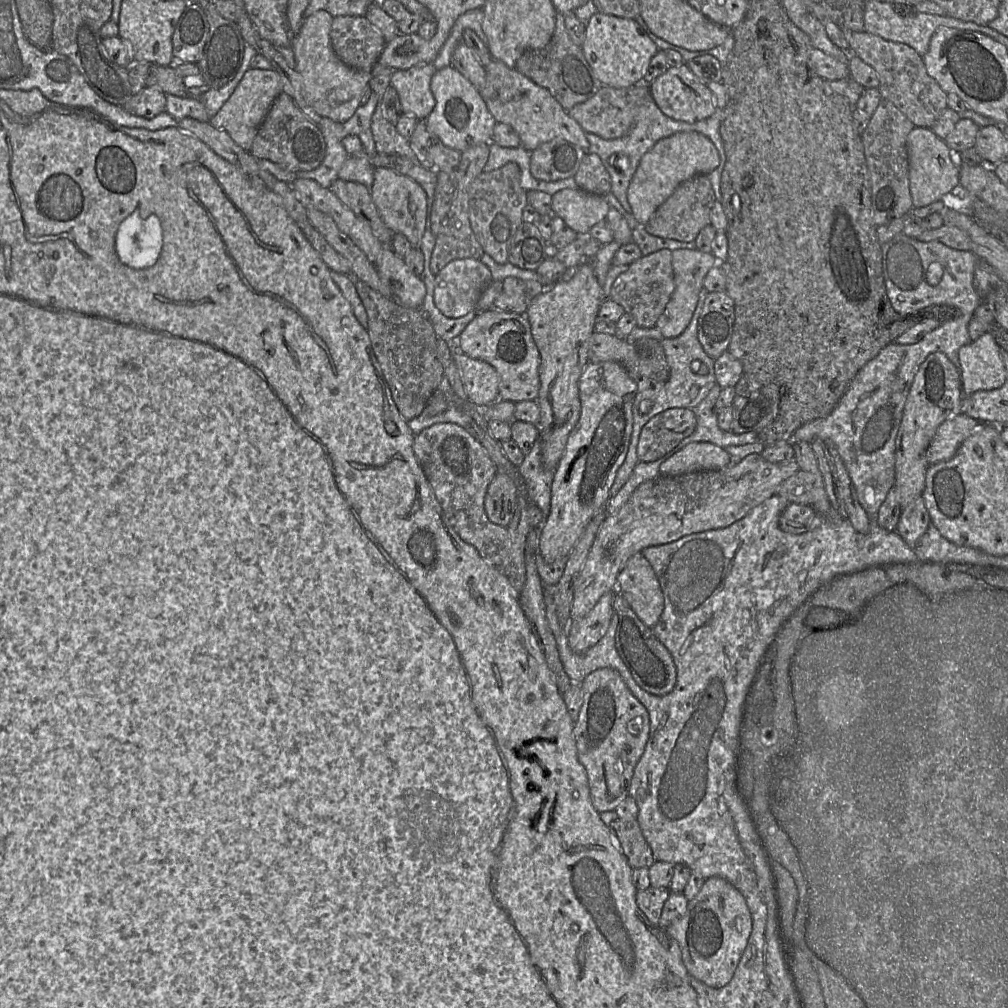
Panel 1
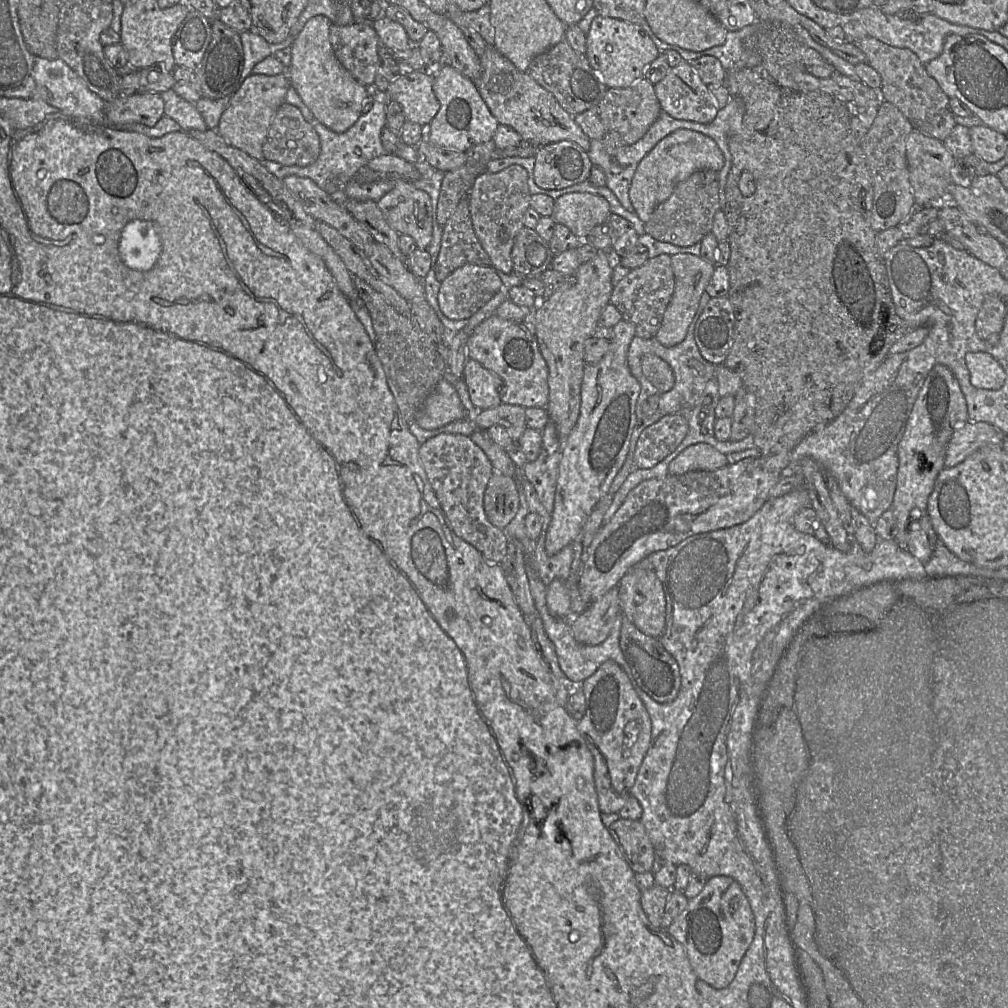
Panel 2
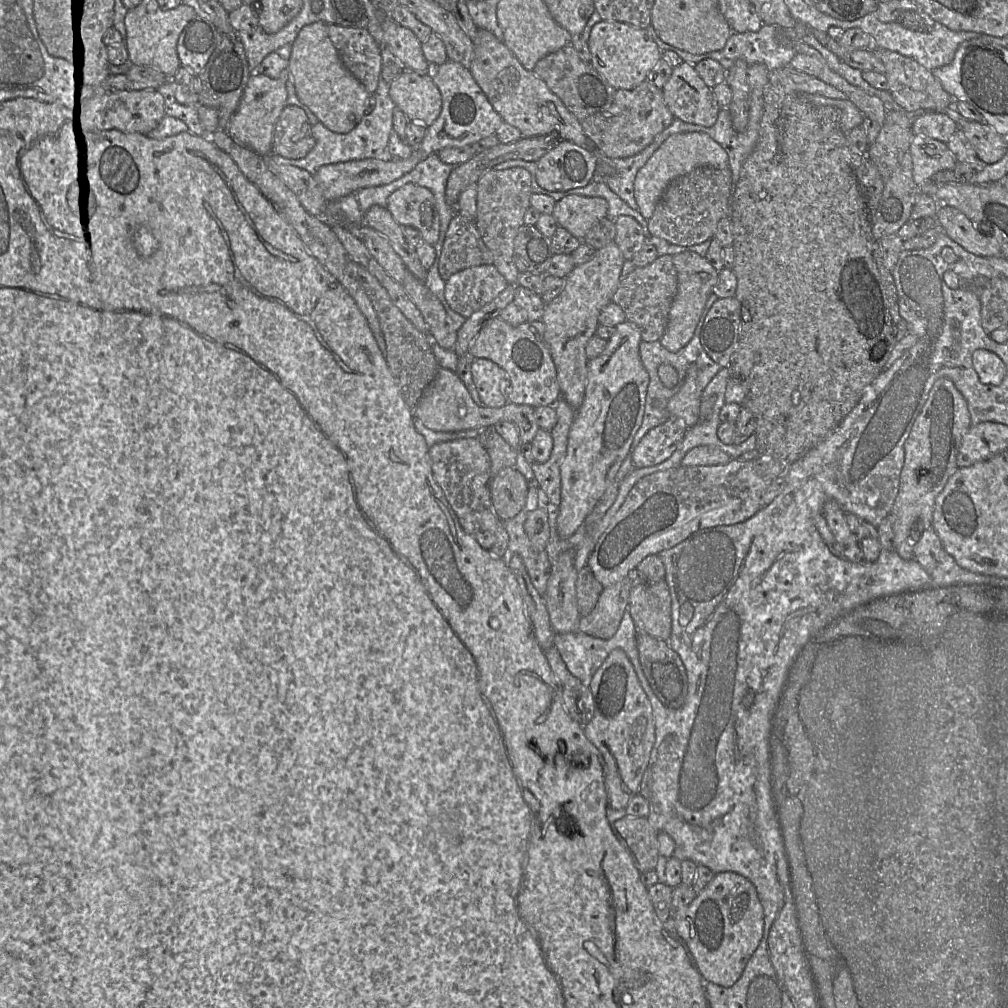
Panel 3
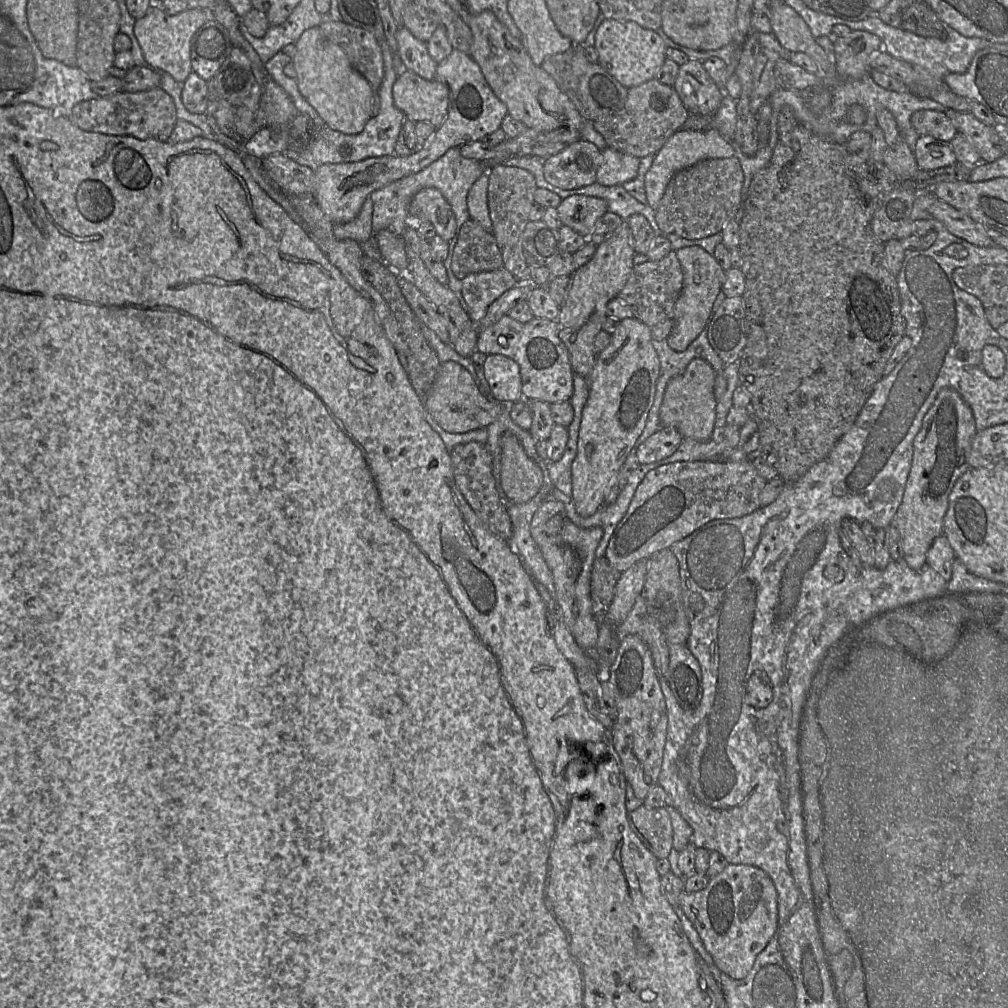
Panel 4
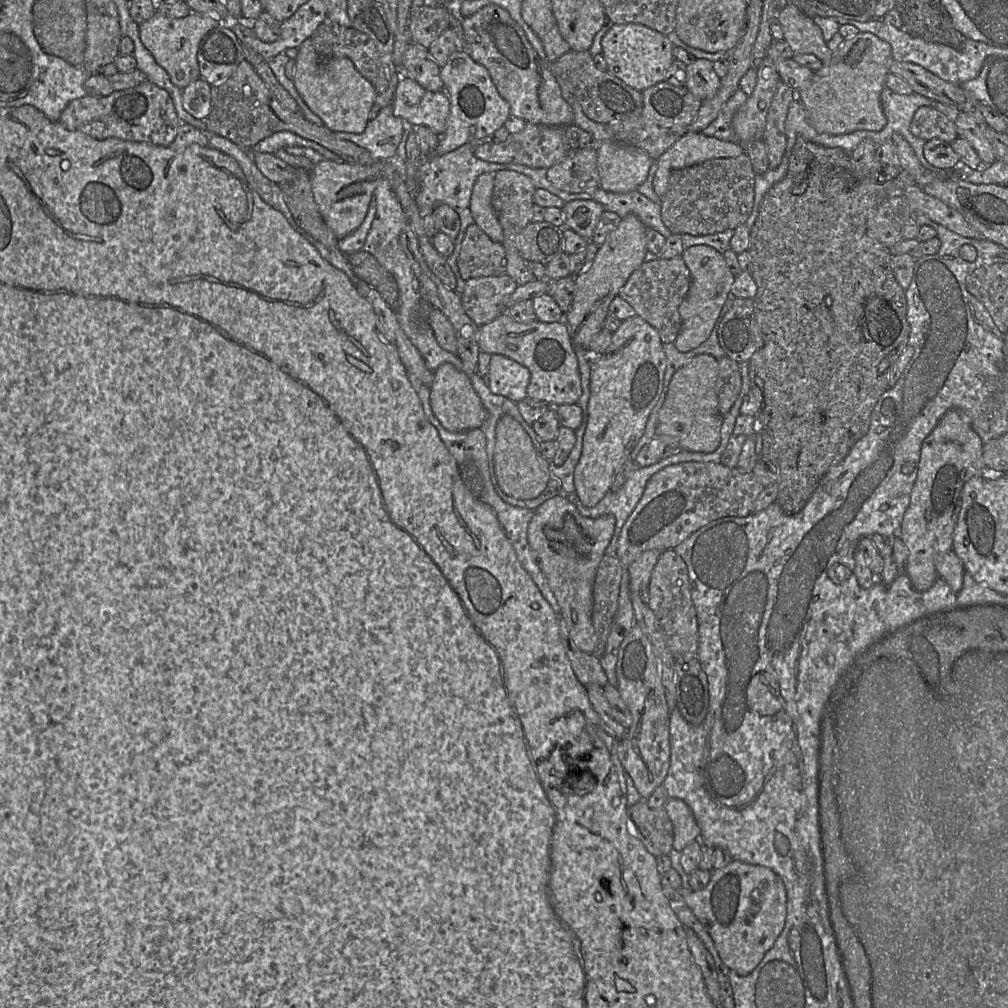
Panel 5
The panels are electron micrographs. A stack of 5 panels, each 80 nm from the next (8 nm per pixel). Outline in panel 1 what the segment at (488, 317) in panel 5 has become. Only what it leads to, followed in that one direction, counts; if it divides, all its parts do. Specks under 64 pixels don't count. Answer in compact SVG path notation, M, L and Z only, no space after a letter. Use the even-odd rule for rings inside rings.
M453 260L435 277L435 305L448 318L465 316L476 311L480 296L492 281L489 268L481 261Z

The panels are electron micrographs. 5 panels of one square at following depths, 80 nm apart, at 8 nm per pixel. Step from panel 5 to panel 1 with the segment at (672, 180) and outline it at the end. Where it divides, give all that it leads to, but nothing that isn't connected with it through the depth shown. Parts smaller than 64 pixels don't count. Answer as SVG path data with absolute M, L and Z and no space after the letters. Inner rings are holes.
M696 174L680 183L671 196L654 212L645 231L661 238L693 242L699 232L711 224L711 209L716 201L708 174Z

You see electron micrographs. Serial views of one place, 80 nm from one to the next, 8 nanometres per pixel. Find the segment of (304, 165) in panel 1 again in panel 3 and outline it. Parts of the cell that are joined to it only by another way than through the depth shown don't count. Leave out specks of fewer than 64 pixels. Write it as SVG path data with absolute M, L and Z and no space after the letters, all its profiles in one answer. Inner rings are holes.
M287 104L275 124L271 153L297 160L305 158L314 146L315 139L305 112Z

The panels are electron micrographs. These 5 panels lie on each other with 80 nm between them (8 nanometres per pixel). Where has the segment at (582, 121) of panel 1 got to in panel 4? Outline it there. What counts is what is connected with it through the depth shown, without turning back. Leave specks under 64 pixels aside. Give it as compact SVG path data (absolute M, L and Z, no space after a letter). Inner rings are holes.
M653 79L628 89L623 109L593 121L594 128L604 137L606 147L637 158L655 155L677 131L690 113L673 87Z

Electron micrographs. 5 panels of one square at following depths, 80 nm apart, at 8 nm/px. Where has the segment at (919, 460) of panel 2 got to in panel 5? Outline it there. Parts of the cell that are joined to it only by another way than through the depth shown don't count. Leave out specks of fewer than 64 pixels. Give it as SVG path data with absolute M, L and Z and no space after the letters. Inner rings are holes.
M955 409L946 412L923 441L917 478L900 529L900 538L908 550L907 574L917 591L926 591L934 585L939 577L935 566L936 558L953 550L953 532L961 510L963 486L972 477L982 476L986 469L983 461L983 445L984 442L973 430L969 421Z

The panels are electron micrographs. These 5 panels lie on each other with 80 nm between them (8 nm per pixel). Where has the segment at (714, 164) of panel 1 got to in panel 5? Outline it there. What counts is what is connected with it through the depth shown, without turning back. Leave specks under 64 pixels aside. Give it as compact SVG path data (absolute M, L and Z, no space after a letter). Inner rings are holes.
M687 132L657 159L653 189L659 198L666 192L673 171L717 158L733 158L744 153L737 143L723 141L702 132Z

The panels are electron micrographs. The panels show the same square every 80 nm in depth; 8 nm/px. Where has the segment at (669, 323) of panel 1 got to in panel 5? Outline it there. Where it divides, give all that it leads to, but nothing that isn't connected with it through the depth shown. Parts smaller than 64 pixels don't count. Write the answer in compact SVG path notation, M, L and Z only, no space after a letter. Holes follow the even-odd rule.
M705 245L689 247L683 251L681 258L689 270L691 284L678 307L681 327L673 344L678 351L687 352L698 347L711 335L731 291L735 276L730 272L724 256L712 247Z

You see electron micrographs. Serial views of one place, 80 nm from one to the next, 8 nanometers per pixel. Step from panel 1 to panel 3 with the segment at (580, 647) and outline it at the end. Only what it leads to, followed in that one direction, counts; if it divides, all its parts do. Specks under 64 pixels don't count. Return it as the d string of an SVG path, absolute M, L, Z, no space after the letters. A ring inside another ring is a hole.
M635 572L604 588L593 610L588 615L581 616L578 630L599 639L612 637L627 610L634 576Z

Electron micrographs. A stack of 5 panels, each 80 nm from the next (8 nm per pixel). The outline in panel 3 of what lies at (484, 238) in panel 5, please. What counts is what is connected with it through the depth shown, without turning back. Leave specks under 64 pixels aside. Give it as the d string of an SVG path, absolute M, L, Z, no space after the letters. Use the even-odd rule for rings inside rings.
M455 212L445 235L439 260L439 274L445 282L454 273L481 265L492 265L493 256L475 223Z

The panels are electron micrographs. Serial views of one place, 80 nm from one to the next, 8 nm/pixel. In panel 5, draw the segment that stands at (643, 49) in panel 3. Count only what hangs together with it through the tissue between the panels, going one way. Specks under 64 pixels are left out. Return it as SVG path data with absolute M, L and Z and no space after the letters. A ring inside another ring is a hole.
M639 23L612 24L601 39L601 47L601 54L607 64L606 70L640 92L663 82L667 70L674 61L674 45L667 35Z

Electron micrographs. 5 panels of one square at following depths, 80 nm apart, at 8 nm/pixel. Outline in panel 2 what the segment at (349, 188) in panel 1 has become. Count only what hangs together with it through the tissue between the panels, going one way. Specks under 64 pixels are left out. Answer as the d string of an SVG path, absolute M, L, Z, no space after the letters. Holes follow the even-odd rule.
M346 199L344 206L371 233L375 241L387 246L396 258L406 263L406 256L398 244L400 234L388 224L376 202Z

